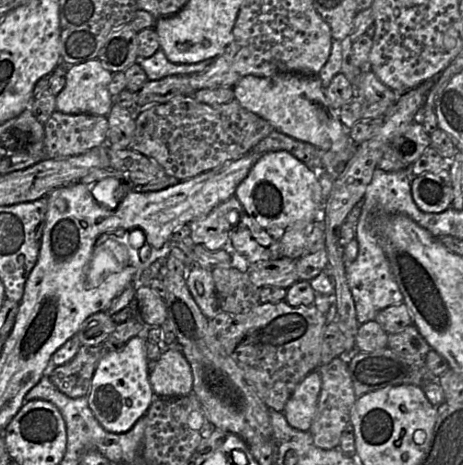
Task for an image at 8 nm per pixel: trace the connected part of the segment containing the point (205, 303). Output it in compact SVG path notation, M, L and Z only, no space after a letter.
M195 264L186 276L186 284L202 313L213 319L219 312L219 305L212 270Z

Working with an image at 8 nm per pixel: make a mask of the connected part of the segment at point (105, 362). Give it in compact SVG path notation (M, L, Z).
M148 328L126 342L123 350L107 352L100 360L92 378L88 393L88 405L100 423L107 431L124 433L146 414L156 397L149 381L149 365L146 358L146 342Z

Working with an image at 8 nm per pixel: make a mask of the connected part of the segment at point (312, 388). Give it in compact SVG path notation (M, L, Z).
M318 370L308 373L296 386L282 411L292 428L303 432L310 429L320 390L321 376Z

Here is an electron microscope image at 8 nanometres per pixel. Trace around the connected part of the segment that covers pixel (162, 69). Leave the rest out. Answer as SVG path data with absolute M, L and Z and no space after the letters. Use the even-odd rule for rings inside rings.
M160 48L148 58L137 59L137 64L145 71L148 80L160 80L171 75L189 75L200 72L214 59L206 59L193 64L172 63Z

